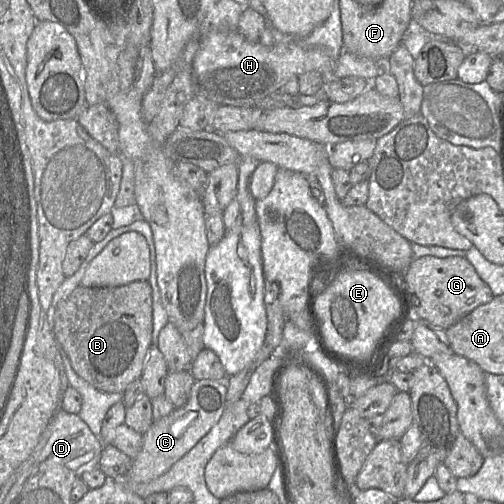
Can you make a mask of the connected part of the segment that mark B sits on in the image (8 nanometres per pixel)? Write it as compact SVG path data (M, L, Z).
M135 281L119 287L78 286L54 314L53 333L69 356L73 370L87 383L106 393L124 393L127 386L140 379L152 345L152 289L148 281Z

